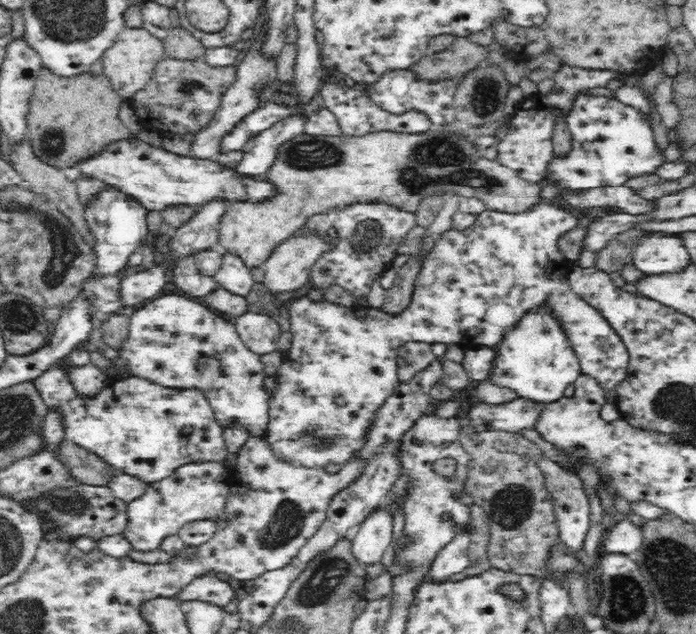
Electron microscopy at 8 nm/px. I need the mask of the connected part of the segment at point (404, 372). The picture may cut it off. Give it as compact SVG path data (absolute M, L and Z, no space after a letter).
M420 342L407 343L402 348L402 354L398 358L399 377L402 381L408 381L437 360L430 345Z

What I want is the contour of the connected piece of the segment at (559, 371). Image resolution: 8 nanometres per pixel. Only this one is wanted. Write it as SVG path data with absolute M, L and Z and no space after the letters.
M536 311L522 318L522 322L498 346L490 383L499 388L514 390L518 397L534 401L552 402L564 399L564 391L581 374L578 358L560 326L550 313Z

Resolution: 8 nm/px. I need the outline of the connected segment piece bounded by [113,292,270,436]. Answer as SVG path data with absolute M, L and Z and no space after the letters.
M163 293L134 311L129 317L130 336L121 345L117 345L120 355L113 362L126 367L134 376L151 380L165 388L200 392L223 427L226 424L243 424L249 426L255 434L263 436L269 421L270 401L262 384L267 374L263 371L260 356L244 345L236 324L214 314L212 309L188 300L183 293L176 294L182 296L164 296Z

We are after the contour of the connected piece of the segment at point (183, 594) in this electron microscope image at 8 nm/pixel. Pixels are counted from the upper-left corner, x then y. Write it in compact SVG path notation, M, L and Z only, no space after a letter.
M198 574L190 580L190 584L183 586L176 594L179 602L200 601L223 608L230 604L237 596L237 591L228 581L221 580L214 574Z

